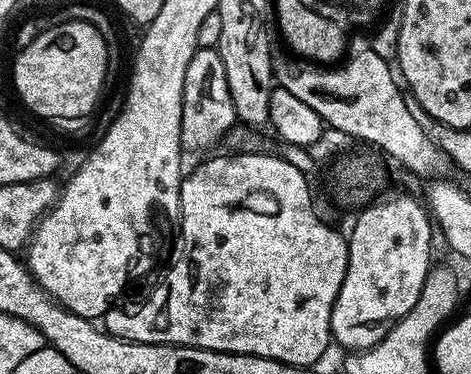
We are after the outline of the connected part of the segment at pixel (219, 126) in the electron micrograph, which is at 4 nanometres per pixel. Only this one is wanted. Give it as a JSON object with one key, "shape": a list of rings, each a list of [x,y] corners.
{"shape":[[[219,48],[201,49],[190,59],[190,67],[186,67],[186,83],[182,95],[182,135],[181,146],[192,153],[207,154],[224,133],[233,132],[232,124],[237,124],[238,118],[234,111],[234,103],[230,95],[230,87],[226,83],[226,67],[222,63]]]}

